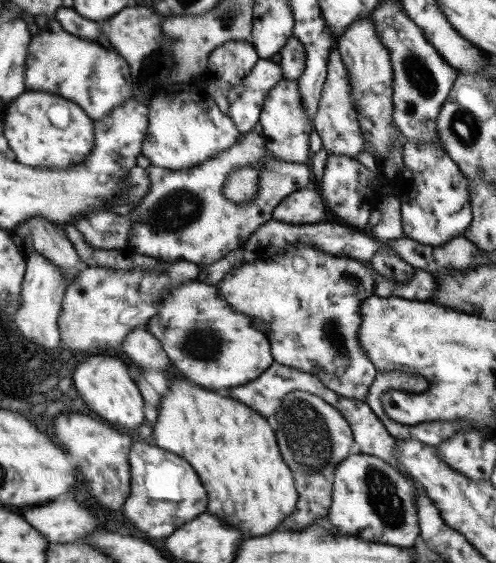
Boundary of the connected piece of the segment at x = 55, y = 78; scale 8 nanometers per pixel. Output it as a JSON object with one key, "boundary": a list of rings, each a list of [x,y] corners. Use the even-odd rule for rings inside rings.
{"boundary":[[[48,19],[46,26],[31,35],[25,57],[25,88],[43,90],[75,102],[91,120],[105,118],[115,106],[132,95],[136,82],[129,74],[127,62],[99,44],[81,40],[61,30],[59,23]]]}

